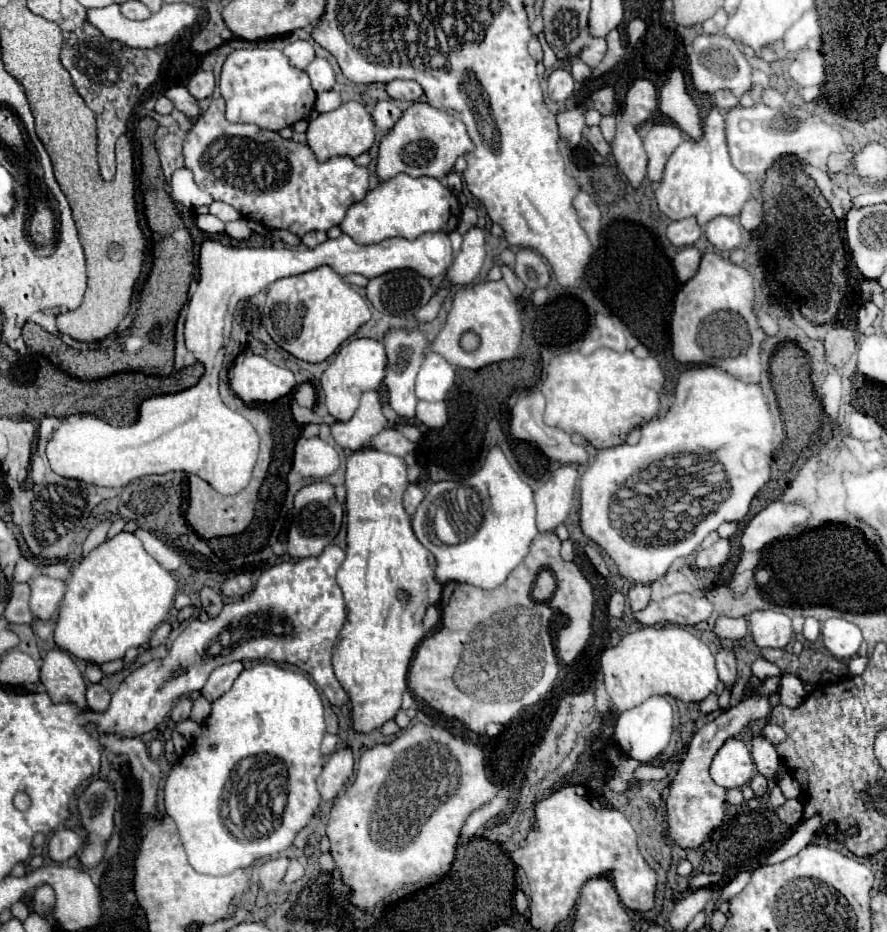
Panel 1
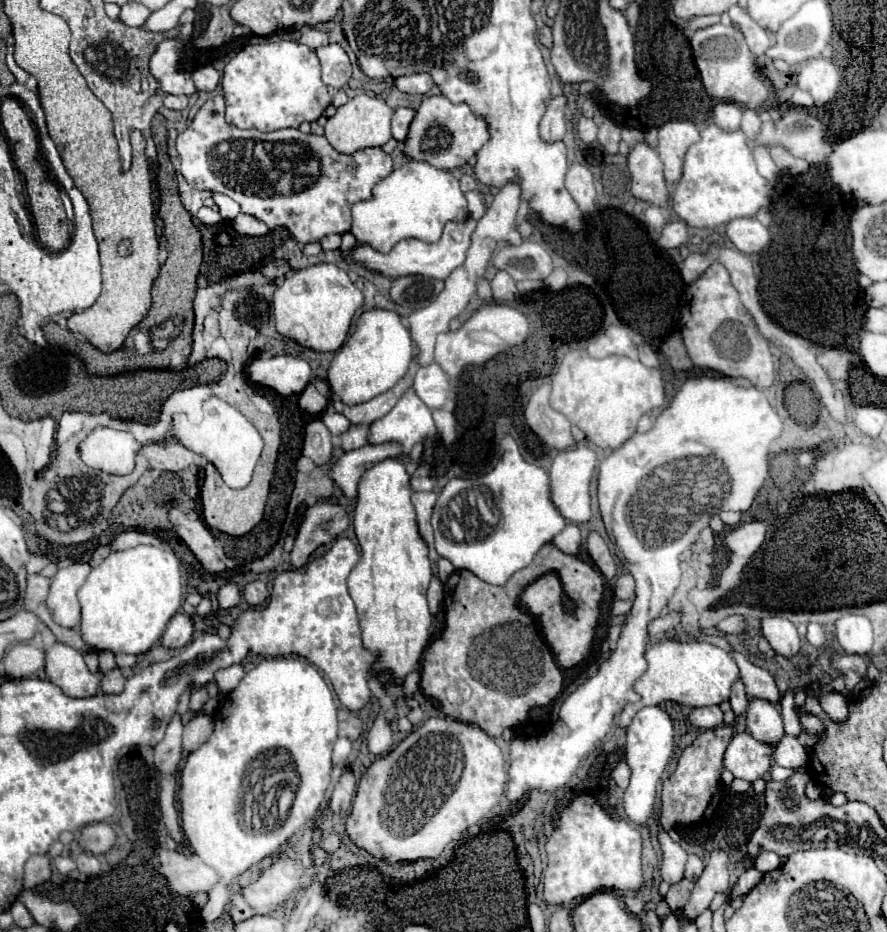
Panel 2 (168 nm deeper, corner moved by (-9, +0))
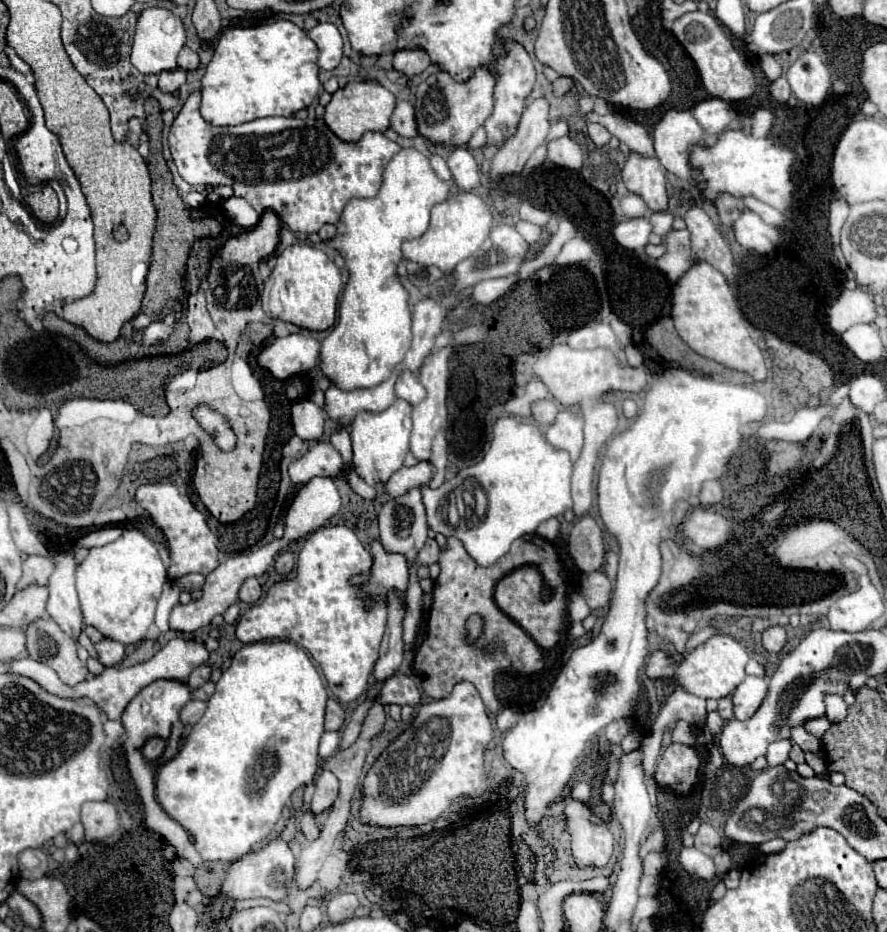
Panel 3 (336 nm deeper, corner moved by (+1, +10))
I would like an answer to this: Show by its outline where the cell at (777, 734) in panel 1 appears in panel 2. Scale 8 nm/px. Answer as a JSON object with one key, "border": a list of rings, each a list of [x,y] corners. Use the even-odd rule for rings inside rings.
{"border":[[[784,736],[778,742],[776,752],[774,752],[774,760],[778,766],[794,768],[794,770],[800,770],[806,764],[806,758],[808,758],[806,750],[802,748],[802,744],[794,736]]]}

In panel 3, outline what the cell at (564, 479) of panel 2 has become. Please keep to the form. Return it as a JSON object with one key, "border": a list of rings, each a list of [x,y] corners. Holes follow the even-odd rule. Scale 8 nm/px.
{"border":[[[562,410],[552,426],[546,430],[546,440],[556,450],[566,450],[570,454],[570,460],[576,462],[582,444],[584,444],[584,432],[582,432],[582,414],[580,410]]]}

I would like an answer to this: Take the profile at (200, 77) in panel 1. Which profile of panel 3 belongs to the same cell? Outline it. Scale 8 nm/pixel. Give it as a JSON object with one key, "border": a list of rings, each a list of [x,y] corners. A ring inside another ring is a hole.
{"border":[[[188,46],[178,54],[178,66],[182,68],[182,70],[196,70],[198,66],[200,66],[200,58],[198,58],[198,54],[194,52],[194,50],[190,50]]]}

